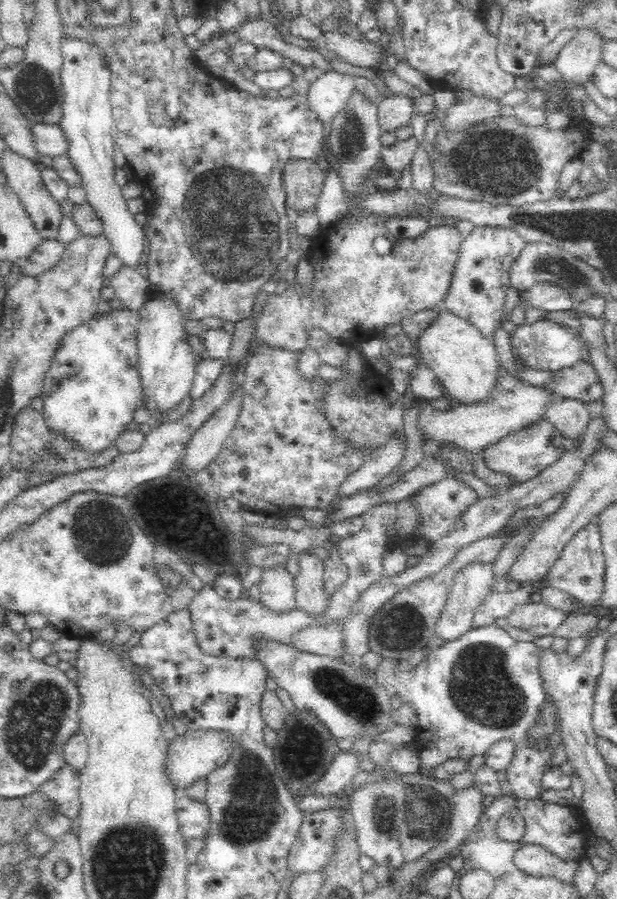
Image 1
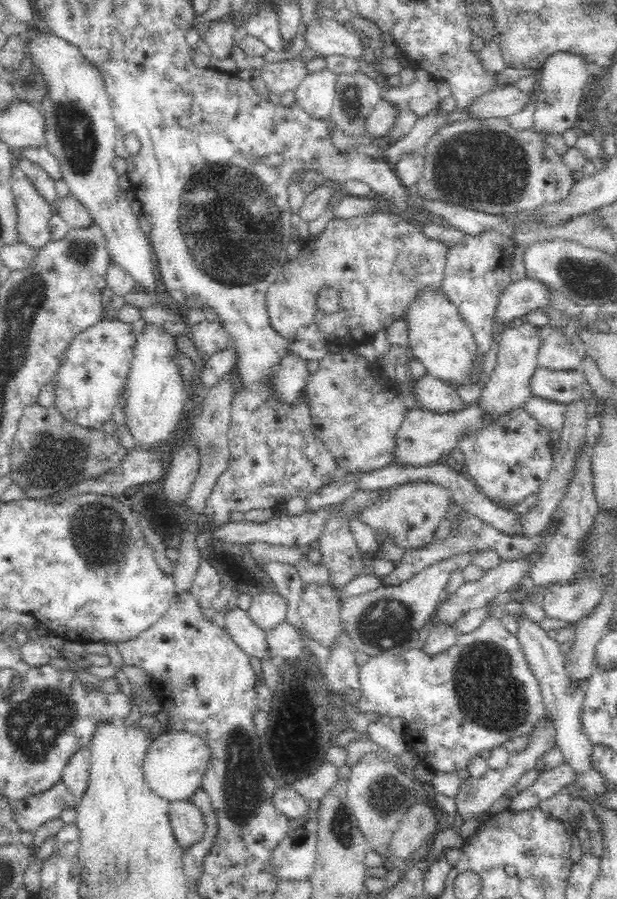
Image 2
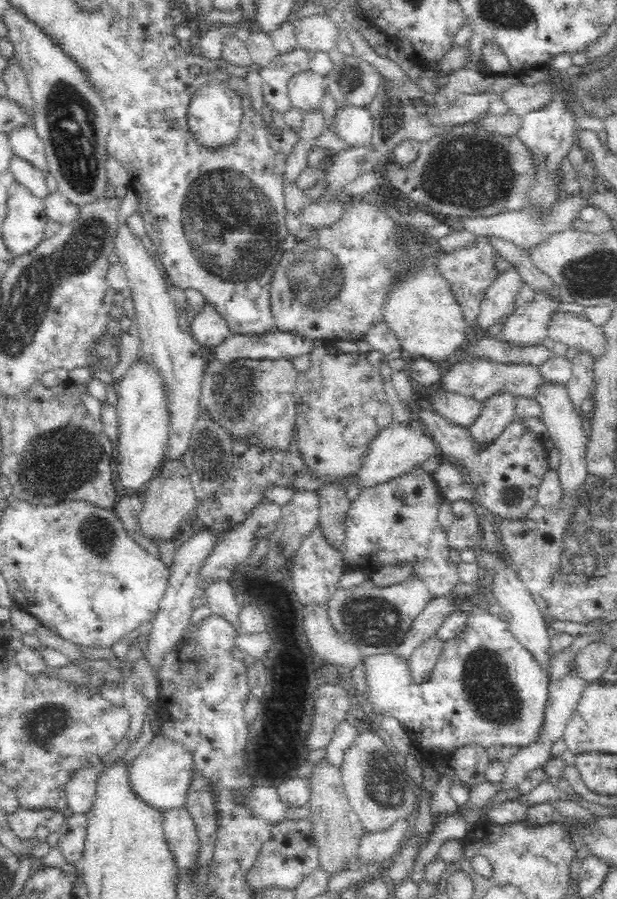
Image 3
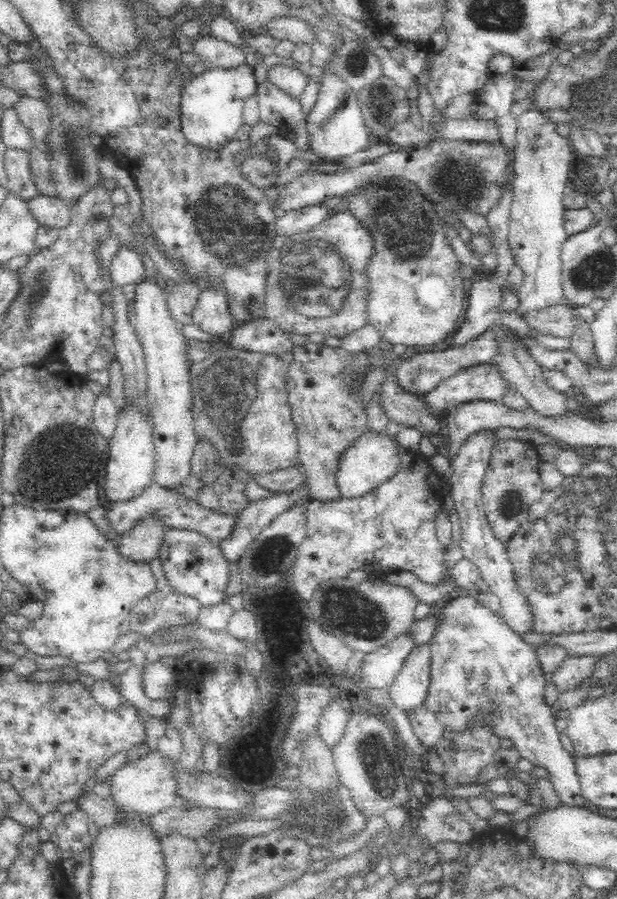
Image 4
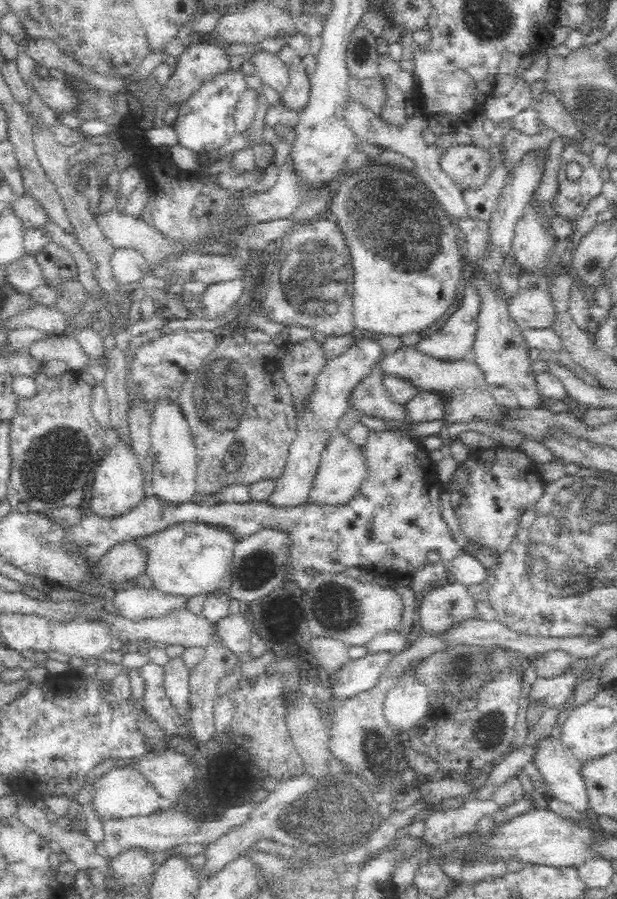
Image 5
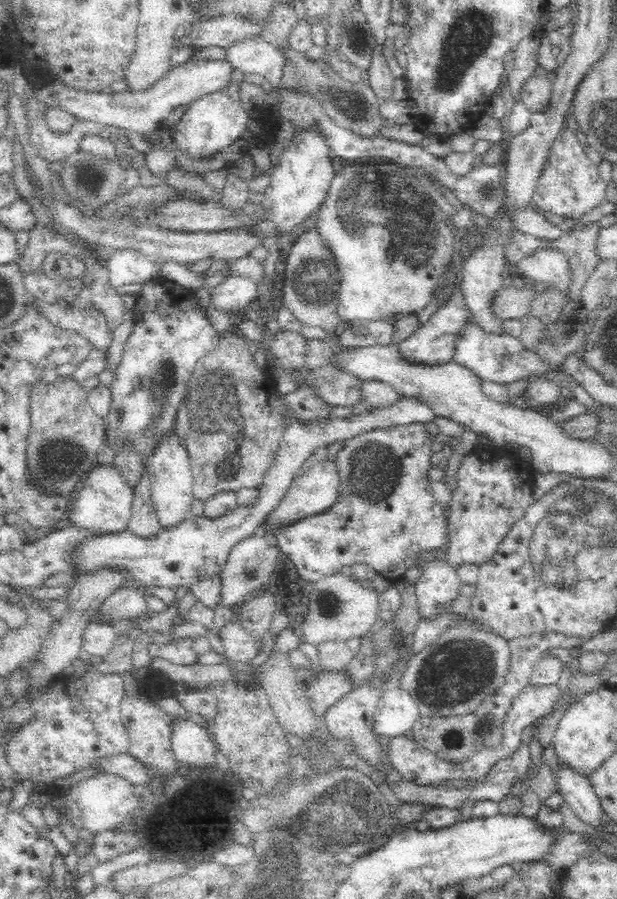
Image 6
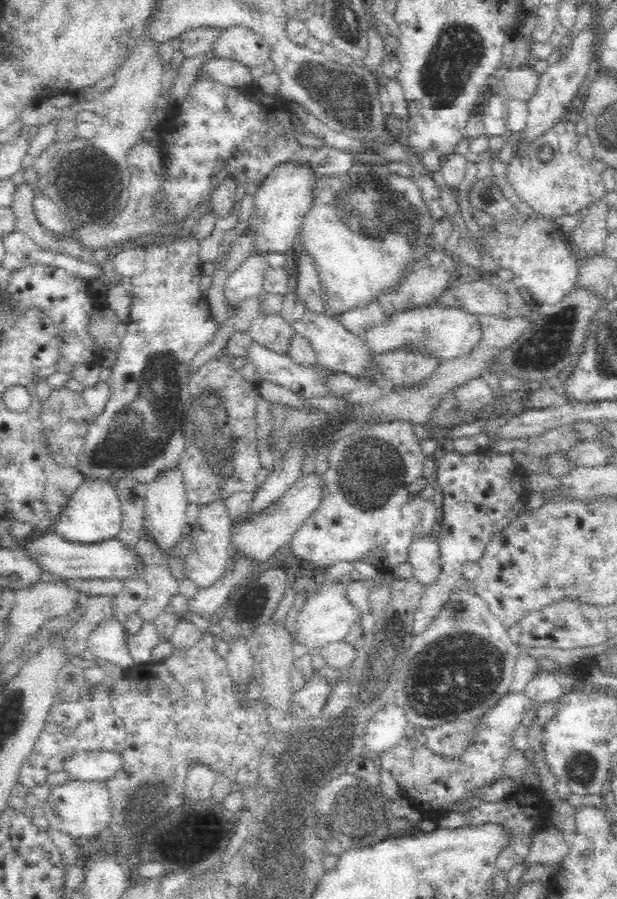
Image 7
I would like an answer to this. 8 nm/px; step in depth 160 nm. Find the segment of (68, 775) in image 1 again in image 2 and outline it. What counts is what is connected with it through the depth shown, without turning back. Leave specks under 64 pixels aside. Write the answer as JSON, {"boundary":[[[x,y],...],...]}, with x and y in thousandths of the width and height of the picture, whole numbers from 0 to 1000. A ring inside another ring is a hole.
{"boundary":[[[100,870],[94,871],[91,875],[84,875],[79,880],[75,880],[73,883],[47,885],[39,890],[15,891],[13,893],[18,900],[18,911],[26,915],[29,923],[32,925],[49,925],[53,929],[68,917],[76,919],[81,914],[92,911],[105,900],[125,897]]]}

